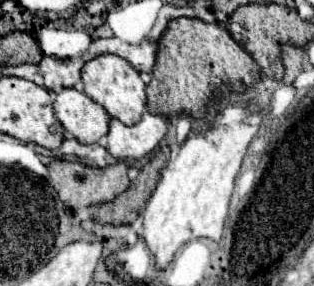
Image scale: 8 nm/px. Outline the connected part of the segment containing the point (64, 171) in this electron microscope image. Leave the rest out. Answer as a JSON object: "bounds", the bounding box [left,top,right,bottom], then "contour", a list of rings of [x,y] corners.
{"bounds":[49,159,129,211],"contour":[[[55,159],[49,163],[51,185],[57,189],[61,201],[67,207],[71,207],[73,211],[87,207],[87,205],[115,199],[119,193],[123,193],[129,187],[127,171],[129,171],[129,165],[125,161],[119,161],[115,165],[107,165],[107,167],[89,167],[89,165],[83,165],[77,161],[65,161],[65,159]]]}

